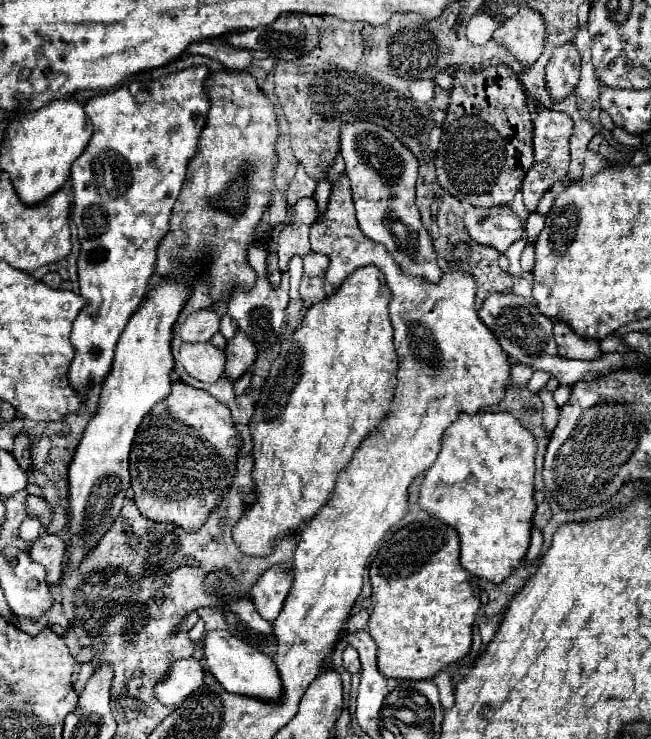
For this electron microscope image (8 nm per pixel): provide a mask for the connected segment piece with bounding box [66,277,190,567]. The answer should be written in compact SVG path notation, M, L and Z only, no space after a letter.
M164 279L158 283L154 291L148 293L148 297L142 301L140 309L132 315L132 323L126 325L124 333L118 339L116 355L112 373L102 383L100 401L96 415L88 421L88 427L74 451L74 457L68 465L68 563L72 567L78 567L84 561L84 555L96 547L96 543L102 539L102 535L112 527L114 519L118 517L122 509L122 501L126 499L126 489L130 489L130 473L128 473L128 453L136 435L136 429L144 415L164 397L170 393L170 371L174 367L174 359L170 353L170 339L172 339L172 325L176 323L178 313L182 311L182 305L186 303L190 293L188 279L176 281L176 279Z

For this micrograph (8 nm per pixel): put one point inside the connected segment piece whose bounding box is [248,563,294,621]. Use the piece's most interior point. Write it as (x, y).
(268, 594)

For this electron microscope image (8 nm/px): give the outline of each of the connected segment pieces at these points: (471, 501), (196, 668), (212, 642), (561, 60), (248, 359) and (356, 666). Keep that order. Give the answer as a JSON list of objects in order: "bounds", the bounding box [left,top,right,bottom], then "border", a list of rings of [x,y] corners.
[{"bounds":[420,411,536,583],"border":[[[480,411],[474,415],[460,413],[458,419],[444,431],[442,449],[434,465],[426,471],[420,487],[420,507],[446,523],[460,537],[460,563],[466,571],[492,583],[502,583],[524,559],[530,545],[534,501],[534,455],[536,441],[520,421],[508,413]]]},{"bounds":[156,657,204,705],"border":[[[194,657],[174,661],[156,687],[156,699],[162,705],[178,705],[202,685],[202,677],[204,667]]]},{"bounds":[202,631,282,699],"border":[[[206,631],[202,653],[204,653],[204,667],[222,683],[226,691],[258,699],[280,699],[282,683],[270,655],[256,651],[252,645],[244,643],[242,639],[236,639],[226,631]]]},{"bounds":[546,43,580,101],"border":[[[566,43],[554,51],[546,65],[546,87],[554,101],[568,97],[578,85],[580,77],[580,53],[572,43]]]},{"bounds":[224,329,256,381],"border":[[[240,329],[228,341],[228,345],[226,345],[224,351],[226,351],[226,371],[224,371],[224,375],[230,381],[240,379],[252,367],[252,363],[256,359],[256,347],[254,347],[254,343]]]},{"bounds":[344,647,360,673],"border":[[[346,647],[344,649],[344,667],[350,671],[350,673],[358,673],[360,671],[360,659],[358,659],[358,651],[354,647]]]}]

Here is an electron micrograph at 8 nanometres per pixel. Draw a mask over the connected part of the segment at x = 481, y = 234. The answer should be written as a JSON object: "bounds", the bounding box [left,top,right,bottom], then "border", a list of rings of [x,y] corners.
{"bounds":[464,207,522,253],"border":[[[470,207],[464,217],[470,239],[504,253],[516,239],[522,237],[522,221],[508,207]]]}

